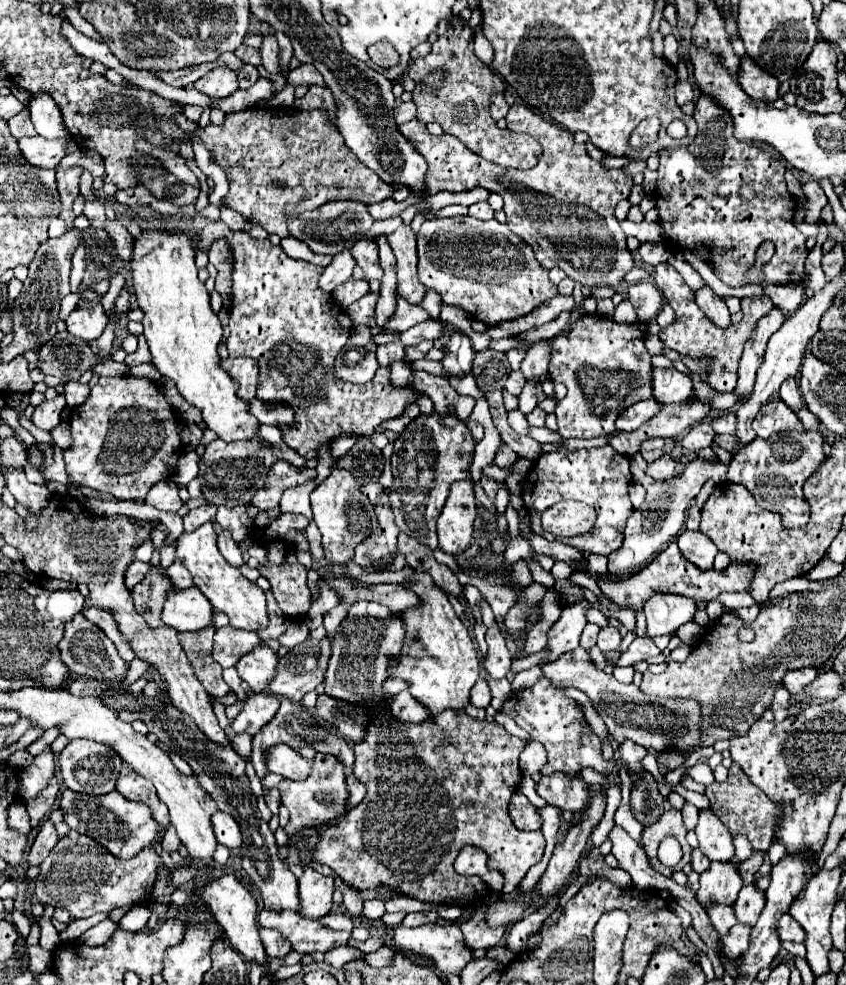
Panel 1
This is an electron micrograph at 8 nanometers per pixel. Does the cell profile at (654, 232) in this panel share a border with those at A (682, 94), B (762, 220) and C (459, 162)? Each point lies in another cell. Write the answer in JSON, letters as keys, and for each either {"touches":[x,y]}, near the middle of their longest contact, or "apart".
{"A":"apart","B":{"touches":[663,230]},"C":{"touches":[621,229]}}

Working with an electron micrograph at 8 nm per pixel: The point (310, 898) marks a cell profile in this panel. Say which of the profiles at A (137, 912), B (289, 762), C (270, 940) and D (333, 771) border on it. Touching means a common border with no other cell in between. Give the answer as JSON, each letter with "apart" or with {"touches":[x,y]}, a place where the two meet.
{"A":"apart","B":"apart","C":"apart","D":"apart"}

